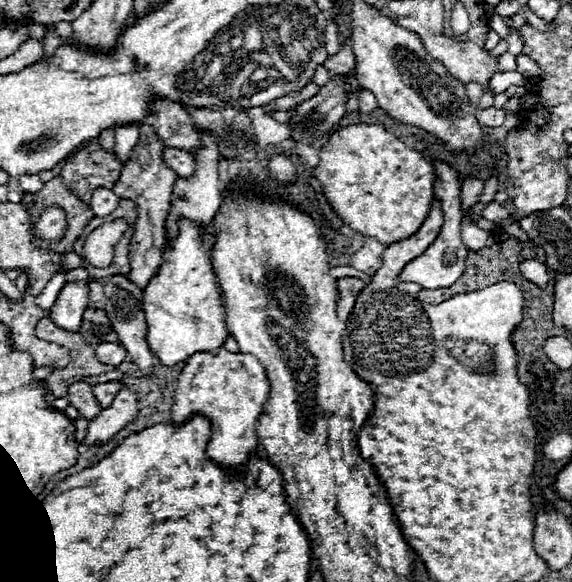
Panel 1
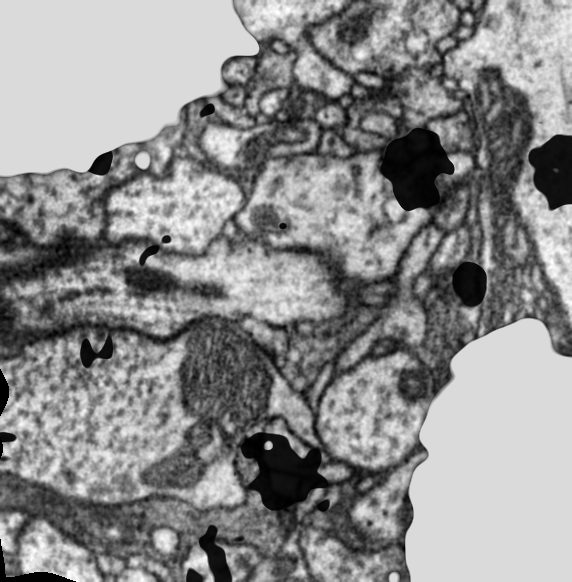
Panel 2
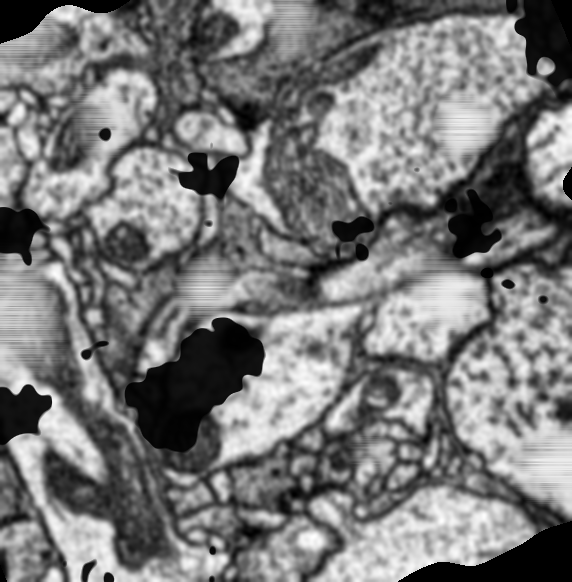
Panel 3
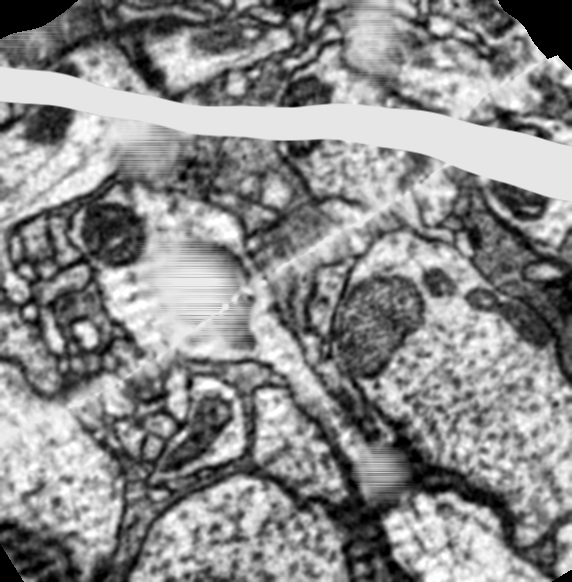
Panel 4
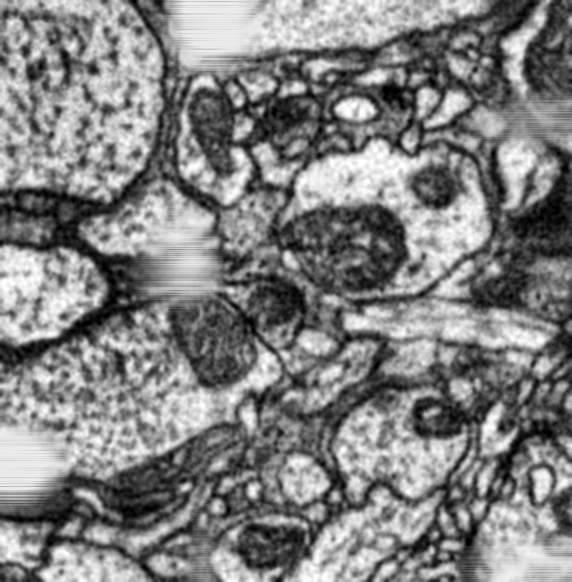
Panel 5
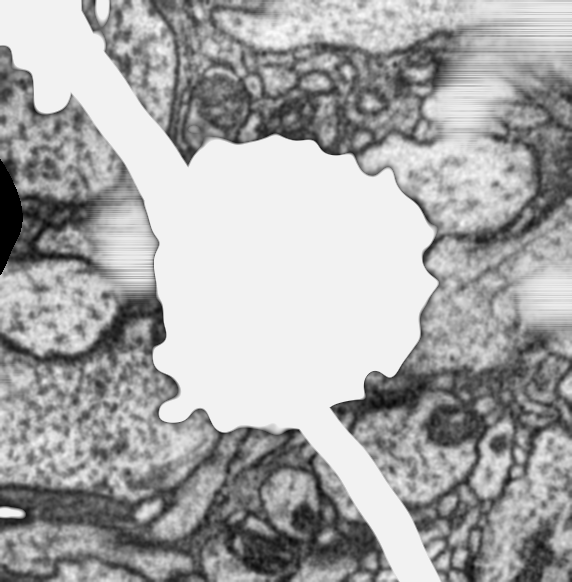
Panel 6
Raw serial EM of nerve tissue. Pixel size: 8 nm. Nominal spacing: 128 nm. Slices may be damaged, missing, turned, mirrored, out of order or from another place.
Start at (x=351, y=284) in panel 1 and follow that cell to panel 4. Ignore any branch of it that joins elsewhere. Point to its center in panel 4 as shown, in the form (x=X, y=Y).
(x=331, y=279)

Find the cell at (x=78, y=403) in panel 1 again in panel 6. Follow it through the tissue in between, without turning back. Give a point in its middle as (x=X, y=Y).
(x=278, y=81)

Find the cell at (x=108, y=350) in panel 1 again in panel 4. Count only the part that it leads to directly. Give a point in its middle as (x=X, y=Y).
(x=119, y=404)

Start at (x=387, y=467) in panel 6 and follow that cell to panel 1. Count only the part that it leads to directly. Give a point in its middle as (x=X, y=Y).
(x=377, y=183)

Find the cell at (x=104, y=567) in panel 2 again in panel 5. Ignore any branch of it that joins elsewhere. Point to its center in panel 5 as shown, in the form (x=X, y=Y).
(x=167, y=566)

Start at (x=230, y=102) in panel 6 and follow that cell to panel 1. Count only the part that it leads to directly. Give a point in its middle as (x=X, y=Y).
(x=125, y=307)

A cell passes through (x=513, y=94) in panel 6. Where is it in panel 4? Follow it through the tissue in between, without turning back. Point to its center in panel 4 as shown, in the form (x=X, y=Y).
(x=46, y=270)

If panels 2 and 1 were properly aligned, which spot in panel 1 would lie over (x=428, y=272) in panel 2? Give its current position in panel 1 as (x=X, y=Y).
(x=233, y=158)

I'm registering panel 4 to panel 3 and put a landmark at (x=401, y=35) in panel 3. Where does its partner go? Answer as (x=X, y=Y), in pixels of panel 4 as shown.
(x=562, y=362)

